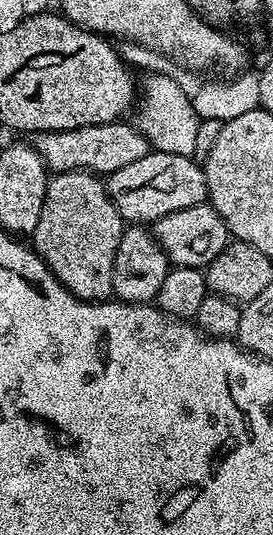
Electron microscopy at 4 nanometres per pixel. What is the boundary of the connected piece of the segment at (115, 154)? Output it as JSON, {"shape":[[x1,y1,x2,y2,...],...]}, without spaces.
{"shape":[[121,119,107,124,89,124,76,130,56,130,55,132,39,132,33,137,32,143,37,148,40,158,46,163,51,173,55,172,93,172,109,174,129,166,139,158,151,152,146,135,133,123,122,124]]}

